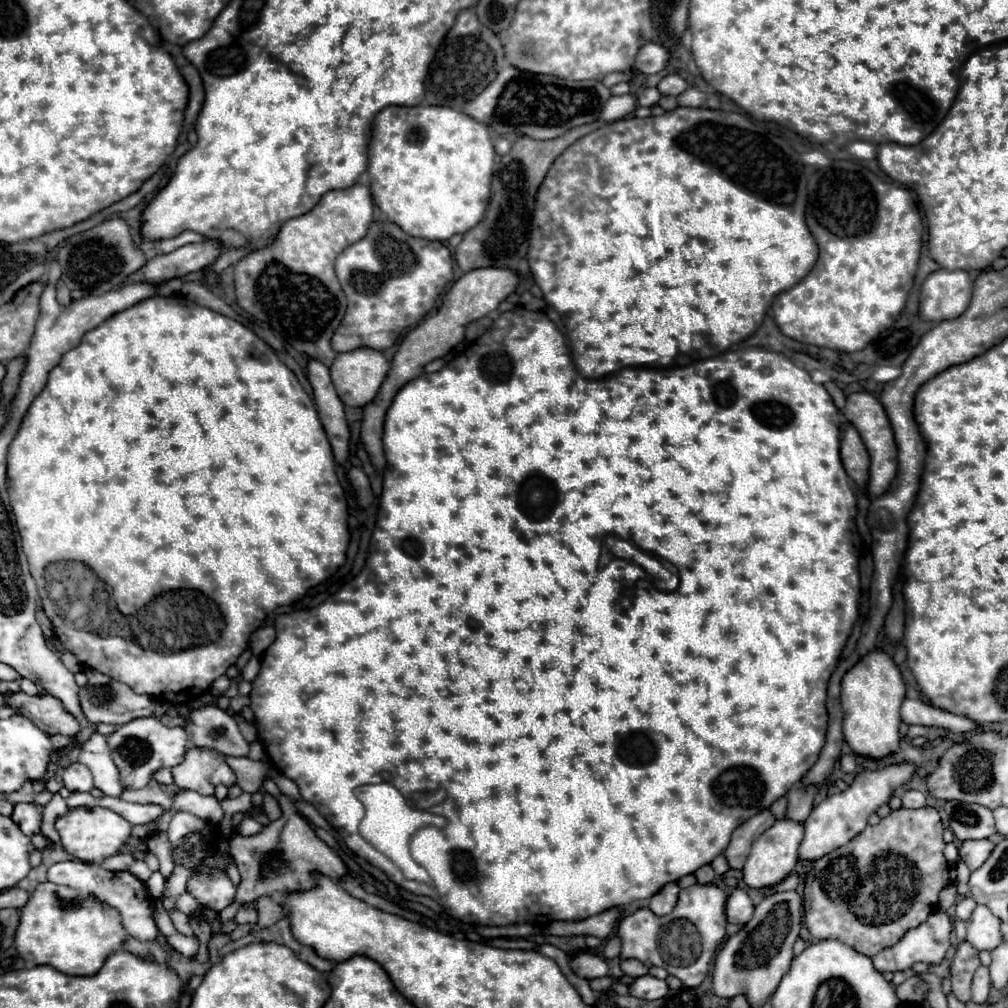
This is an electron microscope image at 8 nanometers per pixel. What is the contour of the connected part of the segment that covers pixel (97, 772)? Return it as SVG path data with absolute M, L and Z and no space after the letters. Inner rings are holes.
M93 734L83 744L81 754L79 754L79 762L91 770L97 790L101 790L105 796L121 796L123 786L119 780L119 770L113 764L105 736Z

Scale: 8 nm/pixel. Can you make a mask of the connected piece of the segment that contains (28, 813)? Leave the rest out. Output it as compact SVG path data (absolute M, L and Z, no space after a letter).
M15 804L11 820L15 820L25 836L41 834L41 812L35 804Z

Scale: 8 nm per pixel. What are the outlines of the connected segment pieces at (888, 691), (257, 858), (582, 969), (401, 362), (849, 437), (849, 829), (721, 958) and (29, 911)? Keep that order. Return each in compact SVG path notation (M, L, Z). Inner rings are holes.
M873 648L853 668L849 668L841 680L841 708L843 708L843 736L855 754L869 758L885 758L899 748L899 708L905 698L905 686L901 670L893 658Z
M281 794L277 802L281 808L281 818L263 826L263 832L259 832L257 836L235 834L229 840L231 858L241 874L235 902L231 904L233 908L253 902L261 896L271 896L271 894L285 896L287 892L293 892L293 890L307 890L315 886L315 880L313 880L315 872L331 876L333 880L339 880L347 872L343 860L323 840L315 836L313 826L299 812L291 816L295 802L285 794ZM279 836L281 836L281 842L279 842Z
M577 952L573 958L571 958L571 968L577 976L581 978L587 978L587 980L593 980L593 978L601 978L601 976L607 976L609 974L609 968L607 968L607 962L595 954L589 954L589 952Z
M487 266L487 268L477 268L471 270L467 274L463 274L451 288L449 292L443 296L443 304L437 310L435 316L427 316L425 320L421 320L399 344L393 362L391 362L391 370L383 382L383 386L379 388L377 396L363 406L363 422L361 422L361 442L365 446L365 450L371 456L371 462L375 464L375 468L383 468L385 466L385 456L383 456L383 418L387 408L391 406L393 396L399 392L401 386L405 386L409 380L421 376L423 366L429 364L435 358L445 356L451 348L455 348L463 336L465 336L465 326L473 320L485 318L489 314L493 314L497 310L497 306L517 288L519 276L515 270L511 268L497 268L497 266Z
M851 424L843 432L841 460L843 460L843 466L847 468L847 474L851 476L851 480L859 488L865 488L867 472L869 472L869 456L867 456L867 450L863 446L863 440L861 440L859 432Z
M901 762L901 764L889 764L879 770L863 770L855 776L855 780L847 786L847 790L827 796L821 804L817 804L809 818L805 820L805 838L799 846L799 858L801 860L817 860L819 856L825 856L827 852L841 848L851 838L855 838L865 826L869 814L873 814L879 806L887 804L893 796L893 790L901 784L909 782L915 774L915 764Z
M795 890L777 892L767 896L757 908L753 918L731 936L715 958L713 966L713 992L721 998L733 998L737 994L747 996L751 1006L761 1006L767 1002L787 968L793 960L793 942L799 938L801 930L803 896Z
M43 882L21 908L15 948L27 964L49 964L69 976L93 976L109 954L123 948L127 938L129 934L113 906L97 900L93 894Z

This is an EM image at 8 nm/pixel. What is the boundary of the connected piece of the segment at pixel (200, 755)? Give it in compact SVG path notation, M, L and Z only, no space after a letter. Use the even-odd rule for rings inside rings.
M189 748L181 764L171 768L173 784L181 790L195 790L213 796L217 784L235 784L235 774L223 756L211 748Z

